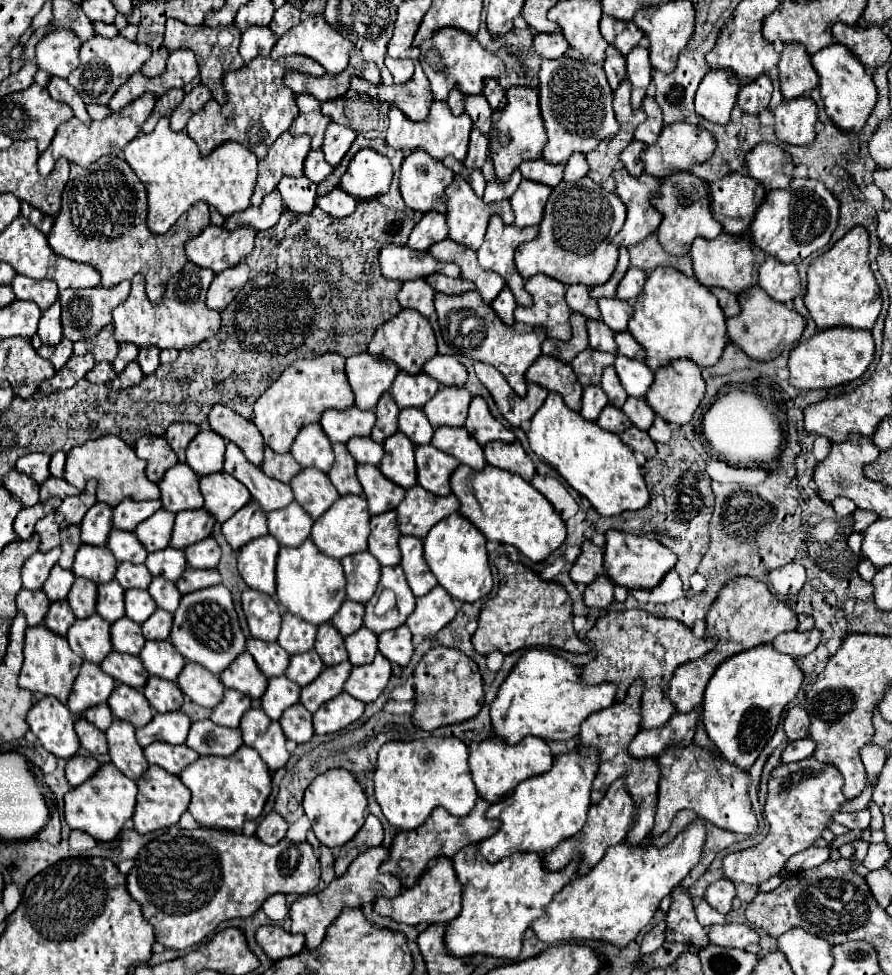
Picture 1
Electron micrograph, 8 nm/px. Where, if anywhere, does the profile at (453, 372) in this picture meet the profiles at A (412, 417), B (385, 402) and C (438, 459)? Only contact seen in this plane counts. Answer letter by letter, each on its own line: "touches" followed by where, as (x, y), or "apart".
A: apart
B: apart
C: apart

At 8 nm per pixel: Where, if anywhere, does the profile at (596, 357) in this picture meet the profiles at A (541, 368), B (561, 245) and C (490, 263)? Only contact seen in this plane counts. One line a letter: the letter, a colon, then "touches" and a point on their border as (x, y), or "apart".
A: touches (576, 375)
B: apart
C: apart

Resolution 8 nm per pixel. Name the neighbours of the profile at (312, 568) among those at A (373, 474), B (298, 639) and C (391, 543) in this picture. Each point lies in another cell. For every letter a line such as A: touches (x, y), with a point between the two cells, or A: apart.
A: apart
B: touches (300, 617)
C: apart

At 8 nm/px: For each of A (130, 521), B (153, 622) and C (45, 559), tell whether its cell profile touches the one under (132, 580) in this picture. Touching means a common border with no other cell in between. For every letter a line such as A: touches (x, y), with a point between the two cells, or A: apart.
A: apart
B: apart
C: apart

